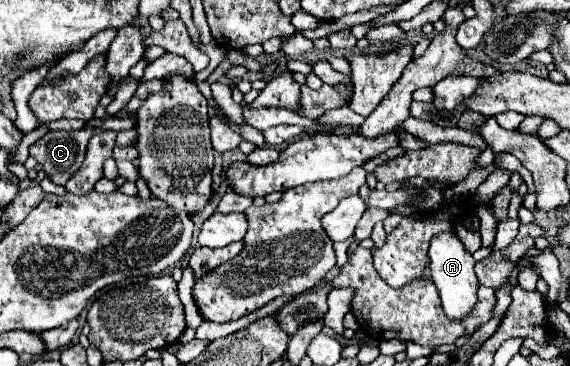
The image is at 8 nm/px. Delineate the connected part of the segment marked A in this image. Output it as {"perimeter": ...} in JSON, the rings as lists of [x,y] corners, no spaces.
{"perimeter":[[[441,232],[437,236],[433,236],[433,242],[429,246],[429,268],[431,268],[431,278],[435,282],[435,286],[439,288],[441,294],[441,304],[445,308],[445,314],[453,320],[461,320],[463,316],[467,316],[475,302],[477,302],[477,286],[479,280],[473,272],[475,266],[475,258],[471,252],[465,250],[463,242],[459,240],[457,234],[453,232]]]}

